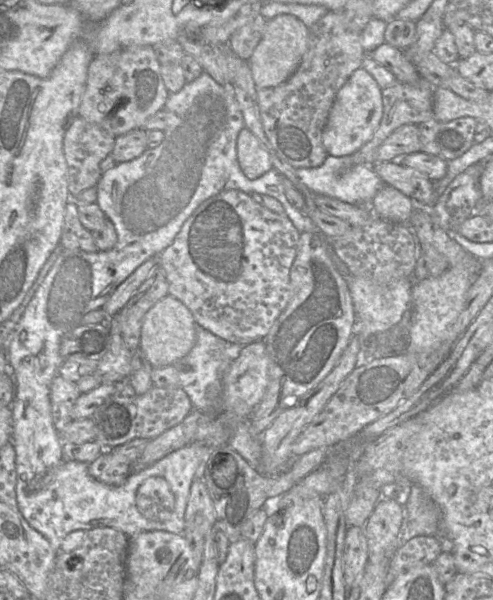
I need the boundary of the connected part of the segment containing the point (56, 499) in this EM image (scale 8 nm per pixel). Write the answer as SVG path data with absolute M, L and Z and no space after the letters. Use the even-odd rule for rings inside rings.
M202 444L186 445L179 450L171 452L170 454L160 459L159 461L155 462L151 466L147 466L145 468L141 468L141 469L131 472L128 478L126 479L126 481L120 486L107 485L93 478L88 472L89 464L87 463L79 462L79 461L69 461L69 462L61 463L58 466L50 467L50 468L56 468L56 474L58 474L58 476L55 475L54 479L41 490L35 493L28 493L27 486L29 482L35 476L32 476L32 478L27 478L25 476L26 474L24 473L21 476L22 480L21 479L18 480L18 486L16 487L16 499L17 499L18 508L21 514L23 515L23 517L29 523L29 525L32 528L34 528L36 531L41 533L49 541L54 551L58 553L62 552L60 549L61 549L61 545L62 545L62 542L65 536L74 530L90 530L92 528L97 528L97 527L112 527L117 530L120 530L121 532L126 534L128 537L133 536L143 531L156 531L156 530L183 535L185 531L185 512L186 512L186 508L188 505L191 485L193 481L197 478L204 479L206 463L208 461L210 454L213 453L214 450L215 450L214 448L210 446L202 445Z

